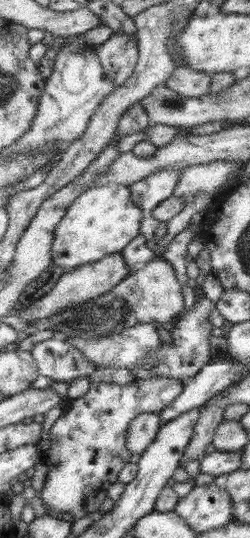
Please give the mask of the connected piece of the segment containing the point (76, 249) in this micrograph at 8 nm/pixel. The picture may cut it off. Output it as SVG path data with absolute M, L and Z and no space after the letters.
M105 184L88 189L71 204L65 218L62 218L59 226L56 226L53 262L65 270L72 270L75 267L101 260L109 254L122 253L135 238L142 234L141 224L143 224L143 216L146 213L133 201L133 191L130 186Z

